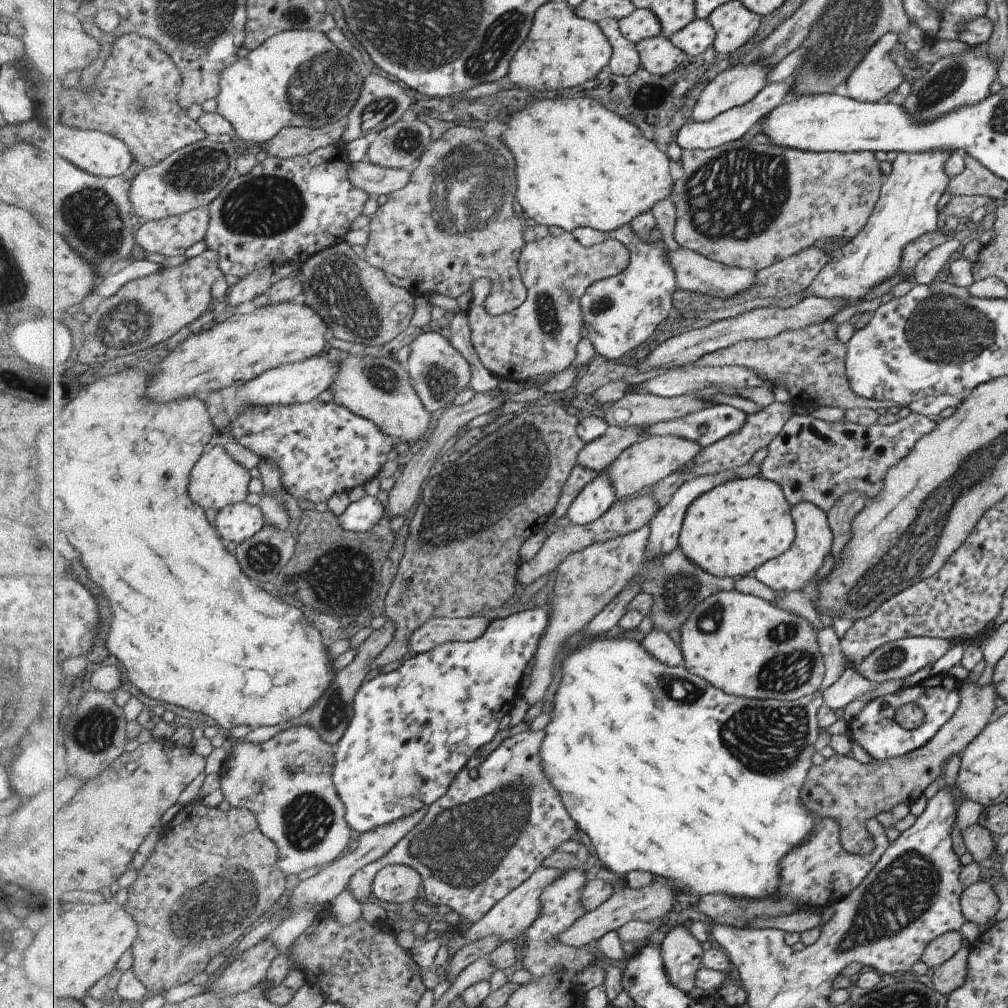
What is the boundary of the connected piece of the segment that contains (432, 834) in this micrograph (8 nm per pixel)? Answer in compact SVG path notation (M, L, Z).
M544 728L506 738L485 760L489 762L489 782L485 778L471 778L469 768L463 768L449 793L431 805L427 816L401 842L351 878L347 891L364 904L380 870L389 865L412 866L422 874L425 897L433 905L445 904L459 915L459 924L443 930L438 940L418 943L411 949L417 964L433 965L442 942L458 938L462 925L472 926L485 918L507 894L527 882L547 858L557 852L557 846L571 840L579 829L543 770L543 740Z

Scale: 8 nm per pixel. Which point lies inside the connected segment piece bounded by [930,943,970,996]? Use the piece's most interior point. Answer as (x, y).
(948, 976)

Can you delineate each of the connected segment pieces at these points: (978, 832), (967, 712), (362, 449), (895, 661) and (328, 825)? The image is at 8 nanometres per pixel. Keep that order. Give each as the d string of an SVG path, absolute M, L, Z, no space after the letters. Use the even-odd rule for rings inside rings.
M977 823L967 826L960 832L965 850L971 854L972 860L984 869L988 864L991 852L995 851L992 833Z
M967 677L959 683L958 696L959 706L953 716L939 728L933 738L910 753L883 760L870 760L867 763L845 755L832 755L809 770L809 776L801 790L801 800L817 821L831 818L840 824L841 845L848 852L869 854L873 850L874 841L865 828L865 820L888 812L897 804L913 804L939 776L943 762L953 754L959 754L979 734L998 705L995 686L988 684L979 688L969 682Z
M318 398L307 403L271 408L263 408L261 404L257 404L255 408L249 408L237 418L232 418L229 428L235 443L243 445L261 459L277 464L282 488L287 493L313 504L327 502L333 494L347 493L356 486L363 486L365 482L373 480L383 470L383 464L389 462L396 439L387 436L375 422L371 422L371 419L355 414L347 406L334 401L322 402Z
M905 637L902 639L888 642L875 648L871 654L867 654L861 664L855 666L854 671L861 674L863 678L867 678L869 682L885 682L885 680L904 679L905 676L917 672L926 665L931 665L942 657L950 648L956 646L957 643L951 642L951 639L925 637Z
M291 726L261 744L241 740L233 750L219 772L223 796L232 806L251 810L255 818L258 818L263 834L279 846L280 870L287 876L297 876L311 868L324 868L345 853L356 833L347 822L346 803L335 786L334 751L331 744L323 740L322 734L311 726Z

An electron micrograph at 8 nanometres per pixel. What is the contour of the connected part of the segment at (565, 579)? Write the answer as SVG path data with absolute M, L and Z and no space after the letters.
M647 524L627 536L597 542L589 548L583 548L579 552L573 552L561 562L555 571L555 584L553 593L553 613L550 616L550 625L542 644L536 654L536 663L532 670L531 686L525 690L525 700L531 704L543 700L545 692L549 690L549 684L555 678L555 666L561 652L567 649L567 642L571 636L579 634L601 610L631 582L639 580L643 584L643 591L655 596L655 604L650 610L654 629L671 632L681 630L683 624L690 618L693 610L703 602L705 598L713 594L722 593L736 588L737 579L731 577L717 578L705 572L702 566L691 562L681 545L671 554L659 556L655 560L647 558L647 542L651 537L651 525Z

